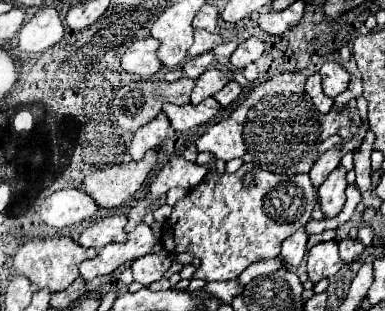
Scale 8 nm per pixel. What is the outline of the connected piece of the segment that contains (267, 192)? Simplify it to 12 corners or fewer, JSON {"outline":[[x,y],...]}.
{"outline":[[244,163],[172,207],[168,253],[236,279],[310,221],[316,187]]}

